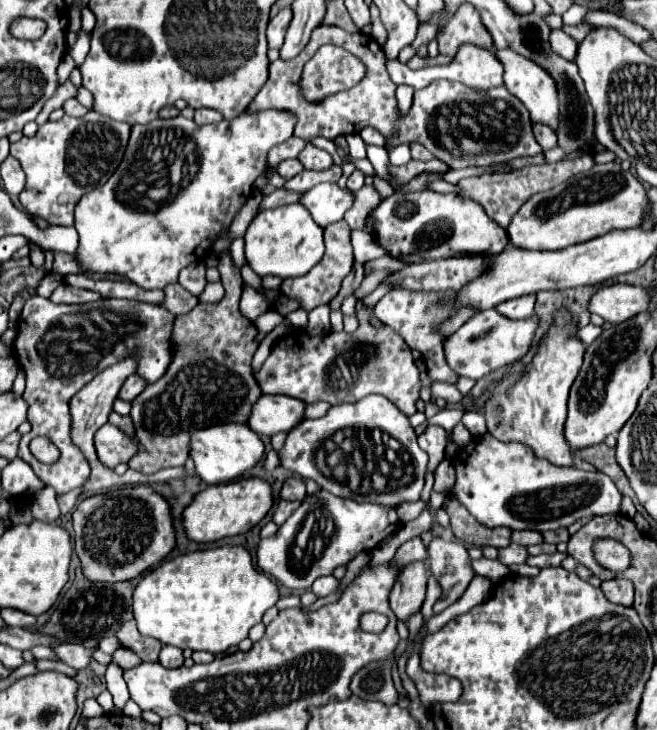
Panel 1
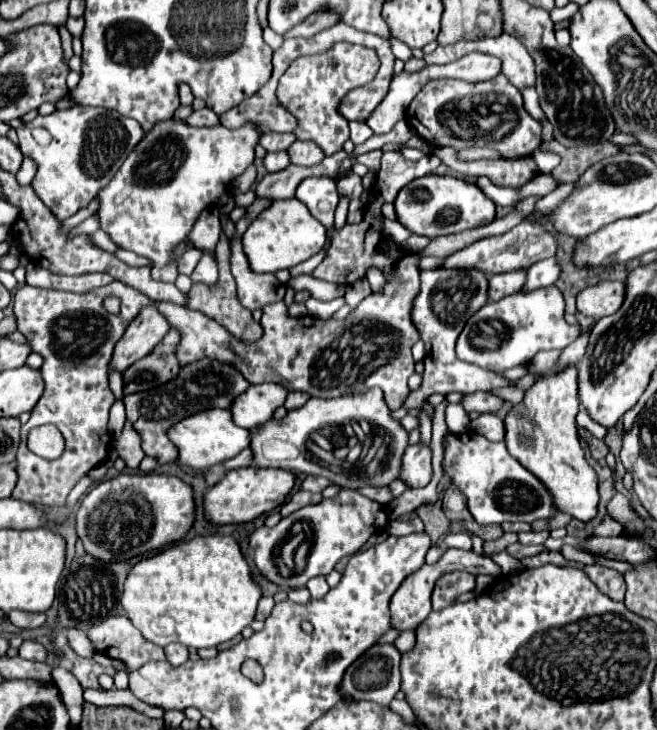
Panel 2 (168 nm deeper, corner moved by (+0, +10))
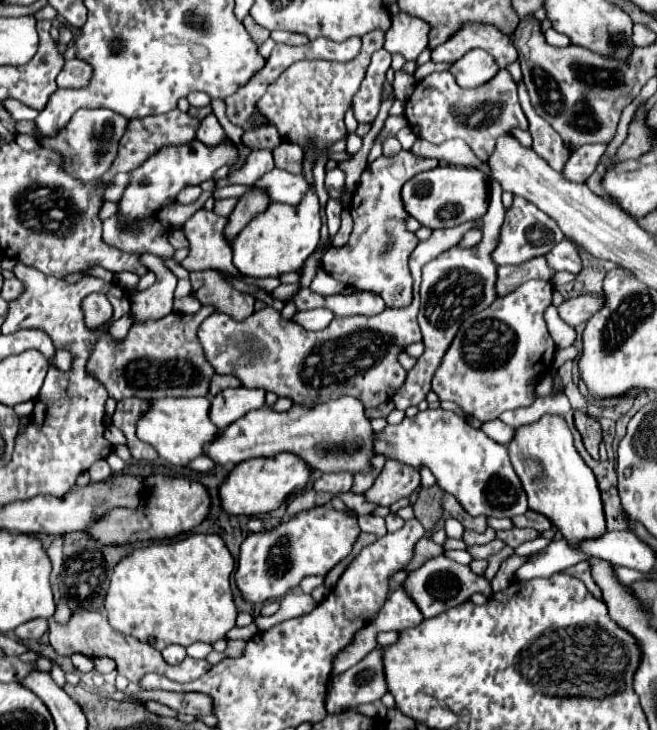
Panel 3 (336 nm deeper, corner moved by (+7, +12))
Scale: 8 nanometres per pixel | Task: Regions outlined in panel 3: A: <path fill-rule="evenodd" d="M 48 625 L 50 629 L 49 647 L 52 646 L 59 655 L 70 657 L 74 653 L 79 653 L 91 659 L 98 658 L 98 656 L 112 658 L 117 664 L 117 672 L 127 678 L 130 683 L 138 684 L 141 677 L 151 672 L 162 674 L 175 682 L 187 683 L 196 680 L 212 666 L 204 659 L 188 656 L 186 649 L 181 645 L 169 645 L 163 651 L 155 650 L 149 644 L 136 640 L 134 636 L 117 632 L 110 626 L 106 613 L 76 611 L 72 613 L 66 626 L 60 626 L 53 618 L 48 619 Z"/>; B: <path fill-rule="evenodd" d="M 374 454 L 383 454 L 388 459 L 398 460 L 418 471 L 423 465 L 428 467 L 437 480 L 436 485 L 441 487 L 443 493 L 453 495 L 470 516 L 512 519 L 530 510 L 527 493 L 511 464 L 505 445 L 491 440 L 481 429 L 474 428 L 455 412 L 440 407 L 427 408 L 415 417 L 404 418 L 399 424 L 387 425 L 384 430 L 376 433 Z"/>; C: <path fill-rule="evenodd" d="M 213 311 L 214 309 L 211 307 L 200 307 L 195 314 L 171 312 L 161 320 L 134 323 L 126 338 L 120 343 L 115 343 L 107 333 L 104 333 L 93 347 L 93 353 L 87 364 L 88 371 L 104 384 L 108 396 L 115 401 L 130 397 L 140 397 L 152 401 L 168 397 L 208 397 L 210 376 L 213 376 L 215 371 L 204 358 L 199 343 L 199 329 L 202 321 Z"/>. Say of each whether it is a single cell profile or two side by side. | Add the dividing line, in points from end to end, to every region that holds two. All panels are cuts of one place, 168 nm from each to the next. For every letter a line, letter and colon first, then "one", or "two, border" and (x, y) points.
A: two, border (161, 651), (162, 657), (171, 664), (179, 663), (187, 656)
B: one
C: one

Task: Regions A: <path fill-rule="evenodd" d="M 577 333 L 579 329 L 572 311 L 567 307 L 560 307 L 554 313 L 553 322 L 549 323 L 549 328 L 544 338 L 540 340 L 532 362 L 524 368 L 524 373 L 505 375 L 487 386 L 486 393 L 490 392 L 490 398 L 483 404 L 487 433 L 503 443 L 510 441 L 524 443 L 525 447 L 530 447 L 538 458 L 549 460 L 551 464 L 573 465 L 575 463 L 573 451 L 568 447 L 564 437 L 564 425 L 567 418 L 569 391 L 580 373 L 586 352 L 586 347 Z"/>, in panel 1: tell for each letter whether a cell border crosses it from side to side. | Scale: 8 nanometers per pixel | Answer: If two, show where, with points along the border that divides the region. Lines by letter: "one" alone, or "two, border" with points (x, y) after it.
A: one

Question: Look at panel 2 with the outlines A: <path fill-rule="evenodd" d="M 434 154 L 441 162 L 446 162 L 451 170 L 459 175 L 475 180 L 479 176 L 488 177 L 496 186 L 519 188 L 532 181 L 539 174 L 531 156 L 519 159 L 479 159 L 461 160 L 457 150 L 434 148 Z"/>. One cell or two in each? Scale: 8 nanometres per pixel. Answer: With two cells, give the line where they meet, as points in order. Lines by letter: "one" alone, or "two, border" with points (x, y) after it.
A: one

